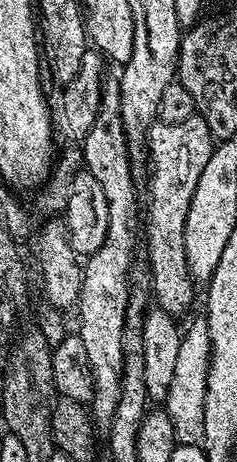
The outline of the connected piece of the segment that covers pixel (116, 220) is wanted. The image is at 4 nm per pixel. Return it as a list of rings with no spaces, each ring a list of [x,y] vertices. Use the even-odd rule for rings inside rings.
[[[115,78],[103,81],[101,106],[97,110],[97,122],[81,142],[85,170],[97,178],[109,205],[109,230],[105,242],[83,264],[81,294],[77,301],[79,328],[77,334],[85,342],[89,354],[89,366],[93,370],[95,389],[89,412],[96,421],[110,422],[121,398],[123,377],[123,335],[125,334],[125,310],[131,293],[131,255],[135,252],[135,223],[141,220],[141,196],[135,193],[135,176],[131,157],[127,154],[127,135],[121,118],[121,94]]]

